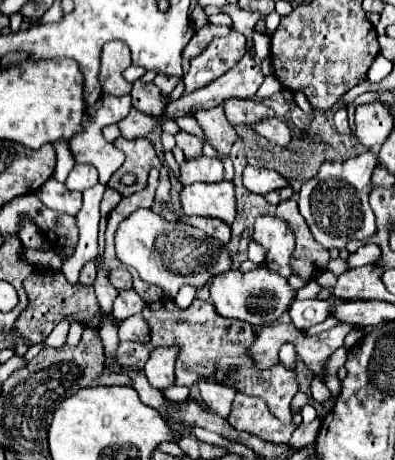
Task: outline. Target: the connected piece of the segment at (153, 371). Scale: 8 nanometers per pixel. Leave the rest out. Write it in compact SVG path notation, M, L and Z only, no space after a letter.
M157 347L151 351L149 361L145 363L145 375L149 383L157 389L171 387L175 381L175 361L177 361L179 349L177 347Z

